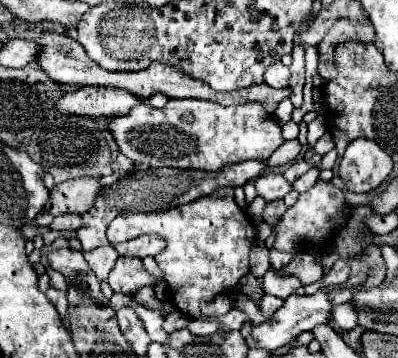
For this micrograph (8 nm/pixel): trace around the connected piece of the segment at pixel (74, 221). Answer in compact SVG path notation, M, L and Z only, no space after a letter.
M62 215L62 217L54 217L54 221L50 223L48 229L54 231L76 231L82 225L82 215Z

